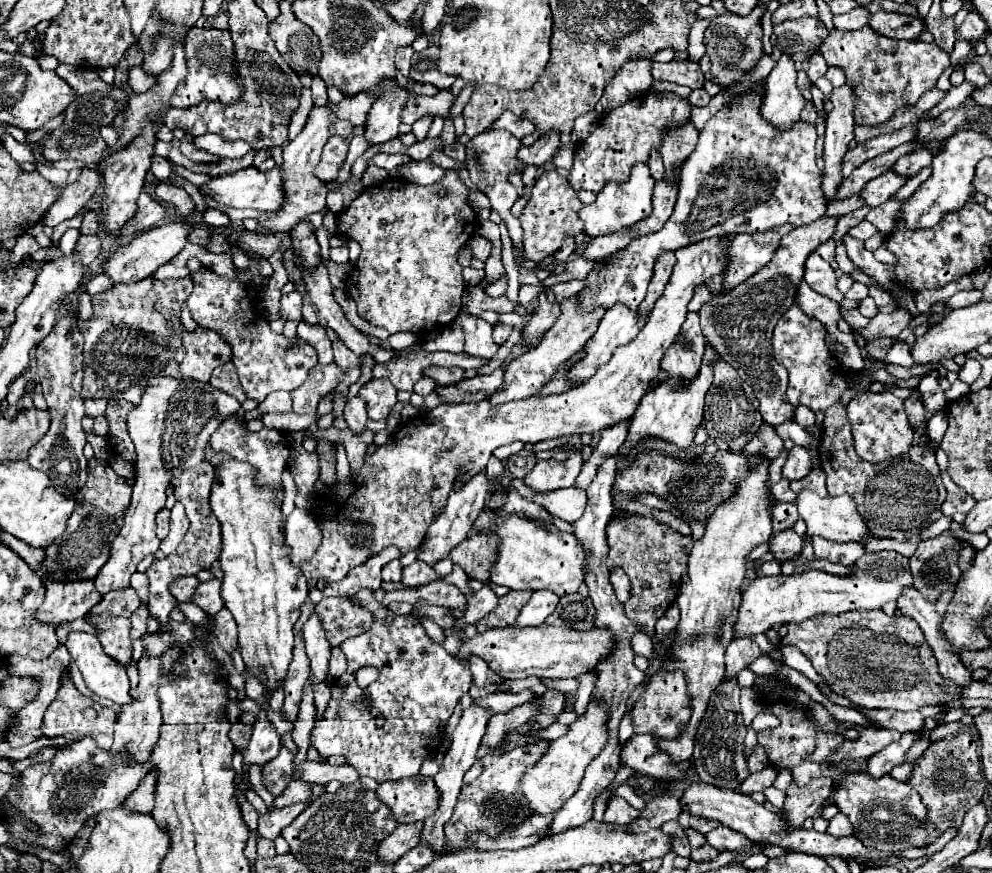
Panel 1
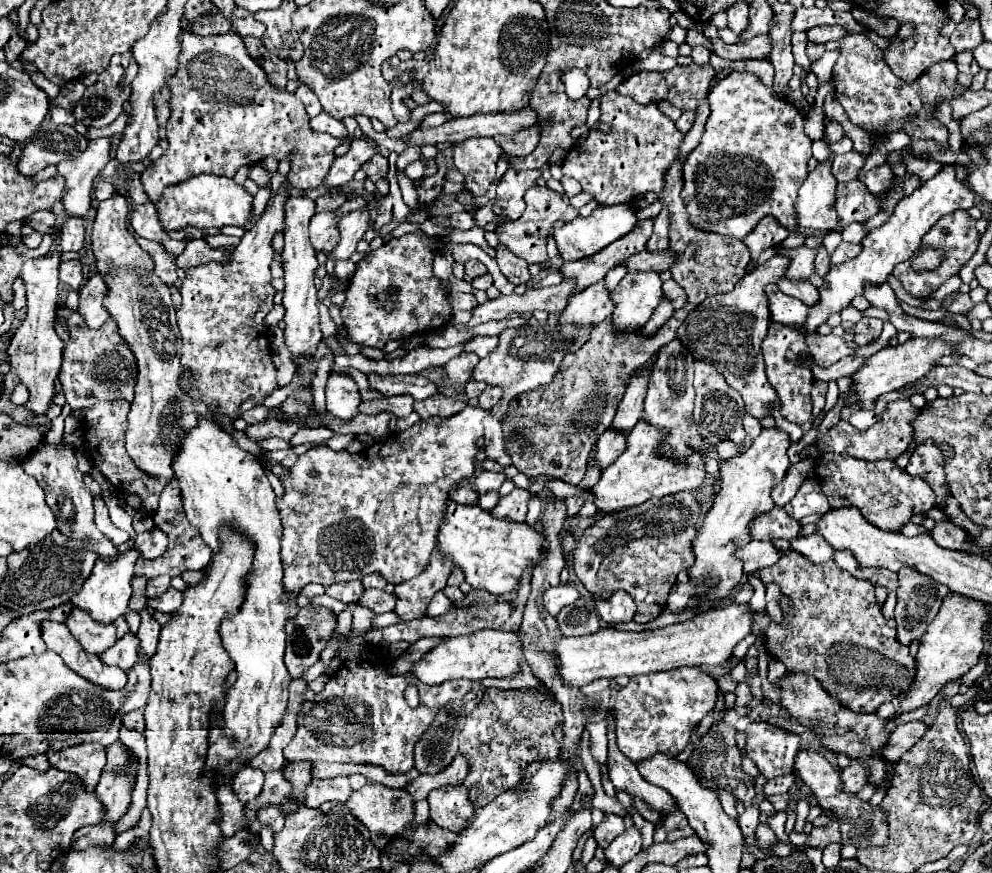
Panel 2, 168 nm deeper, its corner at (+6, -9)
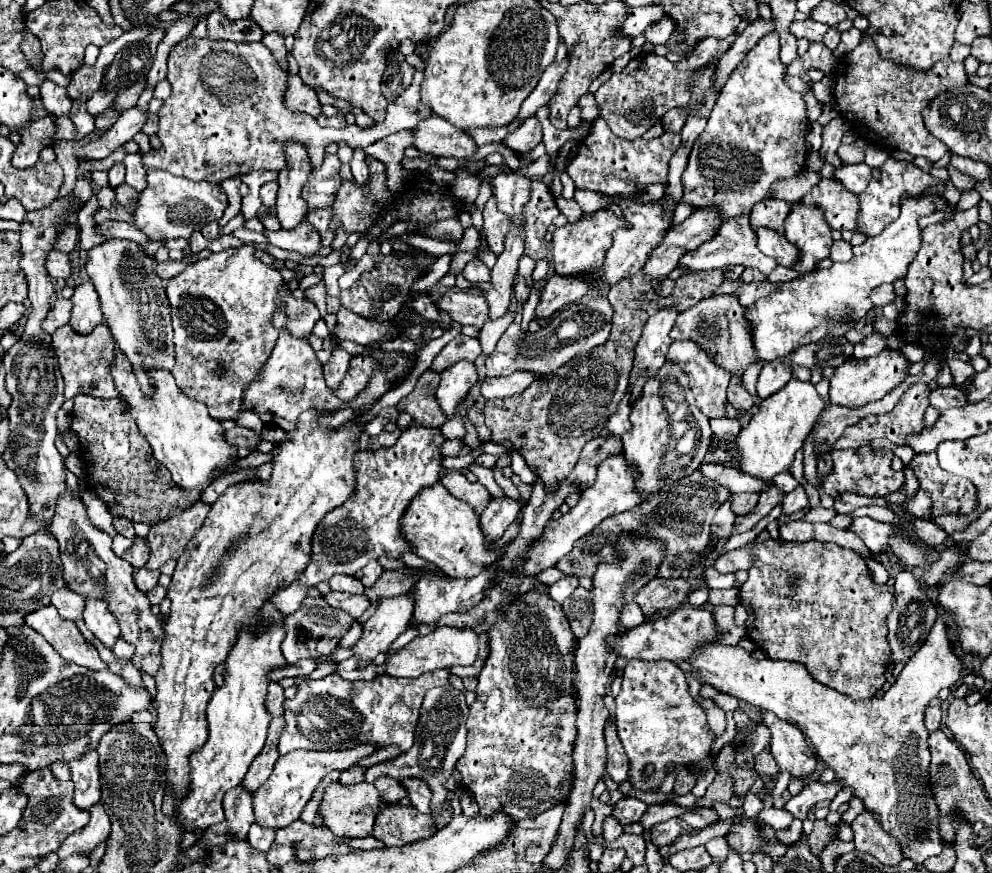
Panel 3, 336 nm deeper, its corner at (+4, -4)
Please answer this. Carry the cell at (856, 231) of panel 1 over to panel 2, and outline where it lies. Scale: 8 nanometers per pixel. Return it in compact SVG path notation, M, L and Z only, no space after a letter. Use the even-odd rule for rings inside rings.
M842 242L838 246L838 250L831 256L832 265L840 264L840 262L846 262L850 258L854 258L856 254L860 252L860 244L850 244L850 242Z

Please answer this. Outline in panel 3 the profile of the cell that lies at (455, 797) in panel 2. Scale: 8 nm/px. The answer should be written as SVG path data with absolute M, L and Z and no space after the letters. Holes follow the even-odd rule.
M402 779L400 785L408 791L408 799L410 799L410 805L414 809L418 809L420 813L430 813L430 789L428 785L424 785L424 781L420 779Z

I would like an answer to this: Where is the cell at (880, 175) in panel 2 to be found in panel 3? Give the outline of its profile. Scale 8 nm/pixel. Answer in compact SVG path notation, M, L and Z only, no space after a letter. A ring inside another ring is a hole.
M866 163L860 165L842 165L832 175L834 181L842 183L842 187L850 193L860 193L866 189L868 181L872 179L872 169Z

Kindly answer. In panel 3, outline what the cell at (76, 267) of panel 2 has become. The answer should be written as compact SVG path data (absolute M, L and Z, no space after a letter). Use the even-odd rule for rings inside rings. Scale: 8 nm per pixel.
M50 251L46 257L46 271L52 279L66 279L72 271L68 255L64 255L60 251Z

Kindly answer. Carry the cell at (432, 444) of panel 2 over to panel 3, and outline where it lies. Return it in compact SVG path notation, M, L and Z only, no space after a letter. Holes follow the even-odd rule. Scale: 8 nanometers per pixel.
M416 421L404 429L394 447L372 451L358 451L354 465L358 469L358 485L354 495L336 511L328 513L318 525L312 539L312 561L306 571L280 593L274 593L272 603L282 617L296 613L306 599L306 591L320 581L328 581L336 573L354 575L368 561L378 557L398 559L410 549L408 541L400 533L400 517L410 505L412 497L424 487L434 485L440 479L440 445L444 435L438 429L428 429Z

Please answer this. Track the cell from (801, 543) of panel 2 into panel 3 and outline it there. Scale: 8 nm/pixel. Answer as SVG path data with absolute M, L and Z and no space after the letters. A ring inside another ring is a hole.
M788 521L778 527L780 539L784 541L810 541L814 539L812 525L806 521Z

